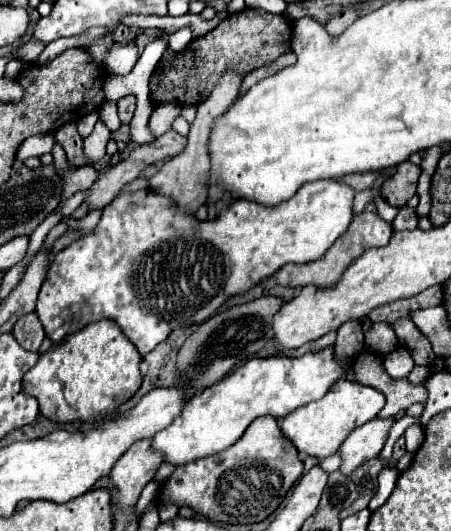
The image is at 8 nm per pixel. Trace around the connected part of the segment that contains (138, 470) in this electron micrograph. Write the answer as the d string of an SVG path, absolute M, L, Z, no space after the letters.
M149 439L133 443L129 451L115 463L115 471L109 473L109 479L117 487L117 505L121 511L135 507L143 487L153 479L161 463L163 455L153 453Z

